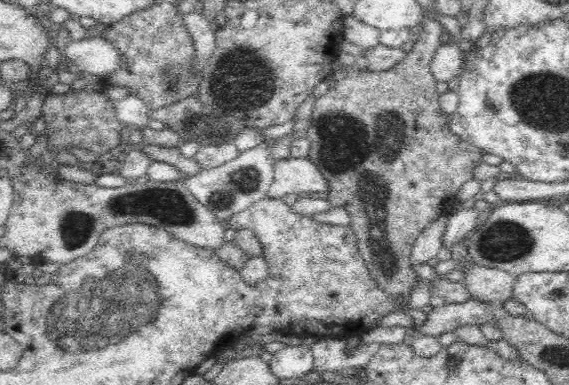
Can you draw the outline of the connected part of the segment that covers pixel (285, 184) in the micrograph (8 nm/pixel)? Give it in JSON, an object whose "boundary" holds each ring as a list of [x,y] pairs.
{"boundary":[[[290,156],[274,161],[273,181],[267,196],[284,198],[291,193],[325,193],[327,180],[308,158]]]}

